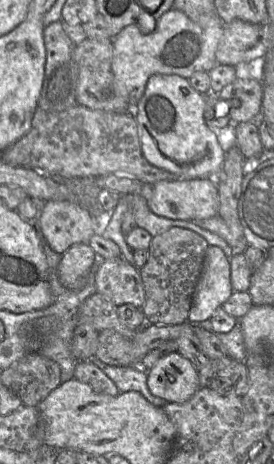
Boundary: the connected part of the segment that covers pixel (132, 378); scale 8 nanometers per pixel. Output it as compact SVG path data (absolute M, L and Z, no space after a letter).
M96 357L90 358L89 361L101 369L115 383L120 393L137 391L152 405L160 408L169 403L150 392L147 387L147 371L141 367L109 366Z

